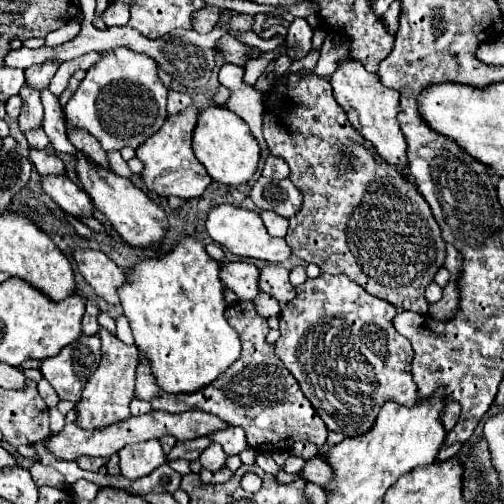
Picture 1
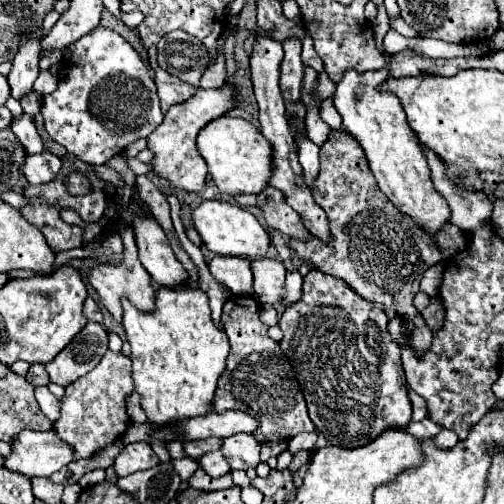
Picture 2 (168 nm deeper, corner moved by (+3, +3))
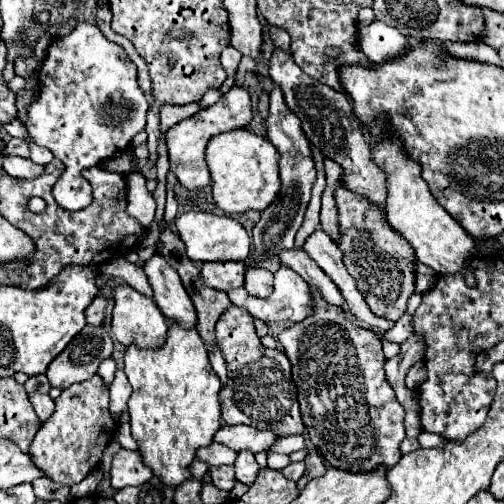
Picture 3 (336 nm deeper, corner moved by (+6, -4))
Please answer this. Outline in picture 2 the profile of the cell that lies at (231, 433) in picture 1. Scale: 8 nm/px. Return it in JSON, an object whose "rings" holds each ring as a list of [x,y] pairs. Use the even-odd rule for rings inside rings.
{"rings":[[[232,435],[224,439],[220,449],[232,469],[250,469],[260,463],[260,443],[252,435]]]}

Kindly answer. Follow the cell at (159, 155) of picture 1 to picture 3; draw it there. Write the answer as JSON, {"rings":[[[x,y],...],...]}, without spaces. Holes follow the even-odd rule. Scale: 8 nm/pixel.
{"rings":[[[233,86],[213,106],[203,108],[195,116],[185,118],[183,122],[171,126],[165,132],[165,142],[167,142],[171,172],[181,182],[181,186],[185,186],[191,192],[205,188],[209,184],[209,168],[207,168],[207,162],[205,162],[205,146],[207,146],[209,138],[219,134],[219,132],[227,132],[227,130],[235,130],[235,128],[245,128],[249,124],[249,120],[251,120],[251,100],[249,100],[249,94],[241,86]]]}

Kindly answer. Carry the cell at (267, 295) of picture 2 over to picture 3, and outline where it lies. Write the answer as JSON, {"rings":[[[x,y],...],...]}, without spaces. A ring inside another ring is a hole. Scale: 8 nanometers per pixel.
{"rings":[[[247,268],[245,272],[245,290],[251,296],[265,298],[273,292],[273,274],[265,268]]]}

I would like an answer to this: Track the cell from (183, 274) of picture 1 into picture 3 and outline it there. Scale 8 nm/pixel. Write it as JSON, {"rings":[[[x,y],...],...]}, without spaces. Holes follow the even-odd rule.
{"rings":[[[169,320],[167,340],[161,348],[143,350],[133,344],[127,346],[125,374],[133,388],[133,394],[129,398],[131,434],[139,442],[141,456],[145,456],[145,464],[149,464],[153,474],[161,476],[165,484],[175,488],[181,482],[191,478],[187,472],[187,466],[193,462],[197,448],[213,442],[213,434],[217,432],[217,428],[221,428],[221,410],[219,410],[219,398],[217,398],[221,390],[221,380],[211,368],[211,362],[207,358],[207,348],[199,336],[199,330],[183,328],[179,322]]]}

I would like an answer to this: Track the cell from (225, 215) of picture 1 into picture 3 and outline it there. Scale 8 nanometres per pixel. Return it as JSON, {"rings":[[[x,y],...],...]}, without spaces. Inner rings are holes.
{"rings":[[[185,212],[175,220],[177,234],[187,246],[187,256],[193,262],[245,262],[251,254],[251,238],[243,224],[229,216],[207,212]]]}

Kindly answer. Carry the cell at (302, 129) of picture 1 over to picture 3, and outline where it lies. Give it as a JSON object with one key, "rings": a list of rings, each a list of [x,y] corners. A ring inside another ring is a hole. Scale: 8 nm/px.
{"rings":[[[337,182],[333,192],[339,210],[339,248],[347,272],[355,278],[359,292],[365,296],[373,314],[399,320],[407,310],[407,300],[415,292],[415,264],[413,246],[395,230],[385,218],[385,212],[367,198],[357,196],[345,184]]]}

